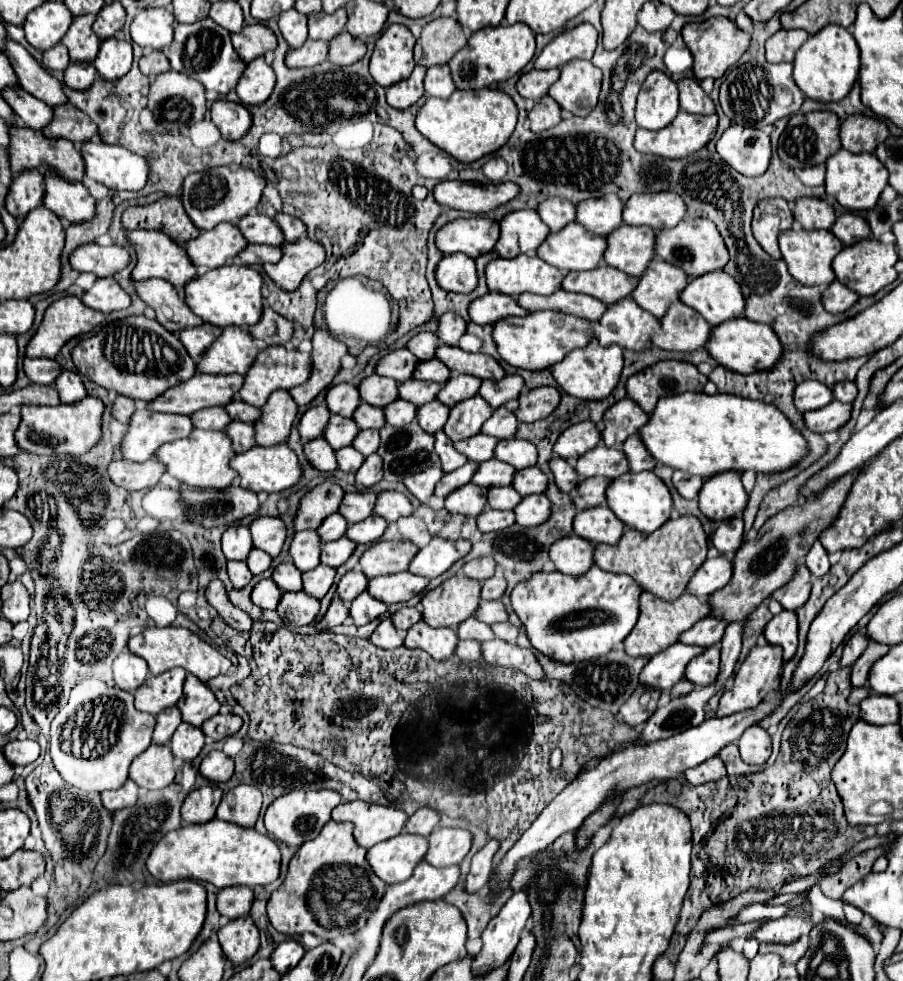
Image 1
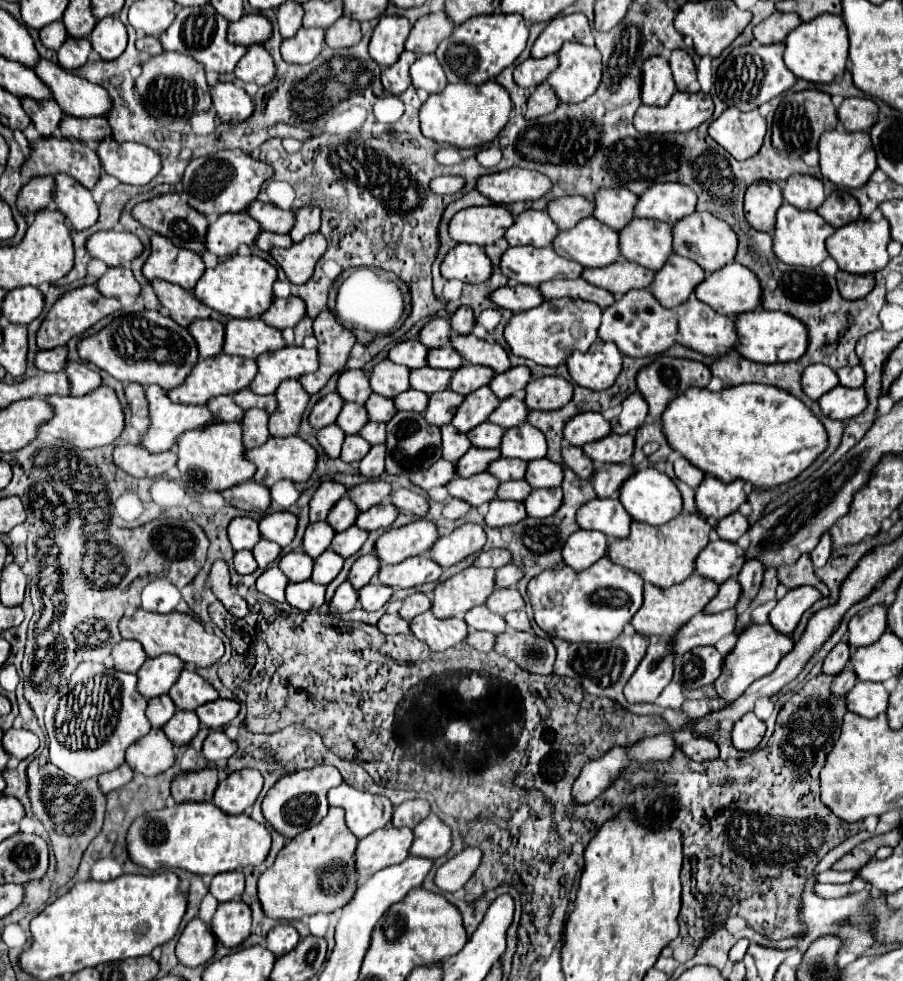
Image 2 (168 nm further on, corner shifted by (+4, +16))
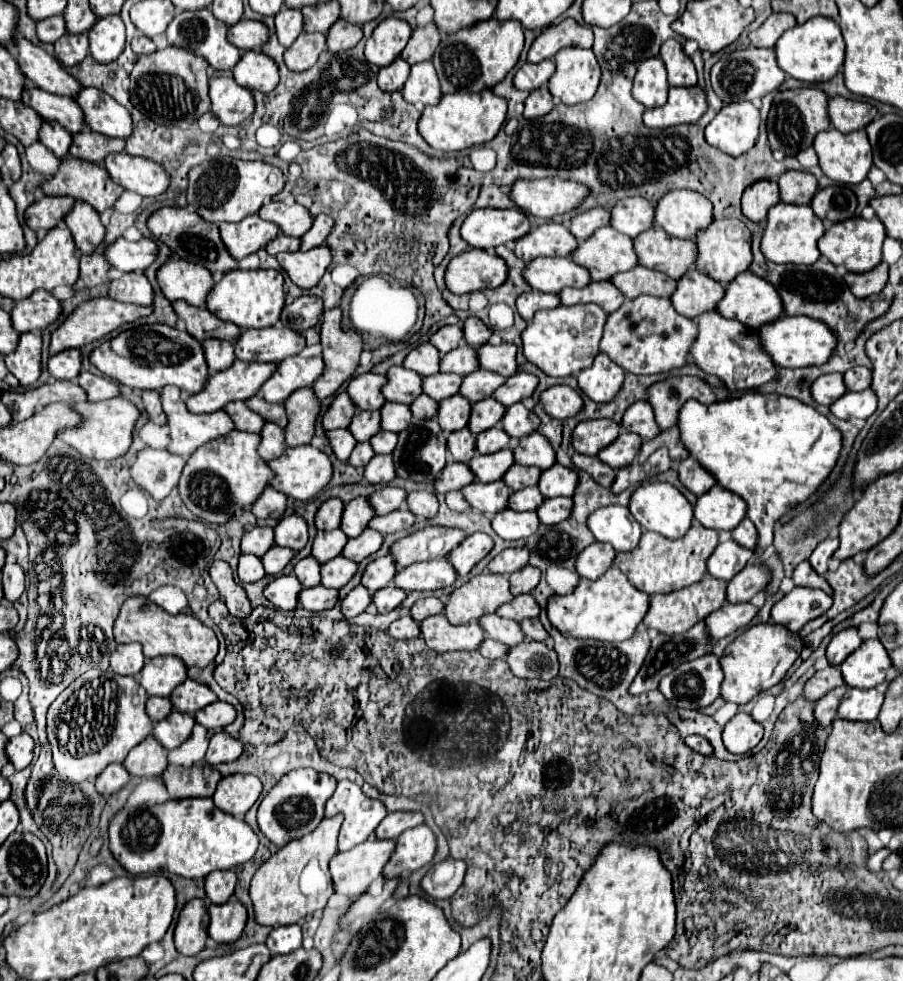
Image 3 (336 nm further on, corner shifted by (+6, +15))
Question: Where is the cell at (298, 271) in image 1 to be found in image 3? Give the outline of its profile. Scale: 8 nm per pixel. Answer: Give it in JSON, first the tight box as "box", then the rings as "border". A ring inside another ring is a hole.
{"box":[276,245,332,289],"border":[[[326,245],[310,251],[278,253],[276,259],[280,267],[288,273],[288,277],[302,289],[312,289],[314,285],[318,285],[318,281],[332,263],[332,255]]]}

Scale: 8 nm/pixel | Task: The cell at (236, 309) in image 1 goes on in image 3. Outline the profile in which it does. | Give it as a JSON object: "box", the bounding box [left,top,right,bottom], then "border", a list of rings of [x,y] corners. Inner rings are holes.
{"box":[206,269,284,329],"border":[[[234,269],[222,277],[220,283],[208,295],[206,307],[220,317],[222,321],[230,321],[240,329],[264,329],[272,327],[280,321],[280,313],[284,307],[284,277],[274,269],[258,269],[258,271],[244,271]]]}

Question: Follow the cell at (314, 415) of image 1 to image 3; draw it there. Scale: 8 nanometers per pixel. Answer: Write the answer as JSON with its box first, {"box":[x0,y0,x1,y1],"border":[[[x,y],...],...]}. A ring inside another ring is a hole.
{"box":[322,393,356,431],"border":[[[340,393],[340,395],[334,397],[330,409],[326,411],[326,415],[322,419],[322,425],[324,425],[326,431],[340,429],[340,427],[346,429],[350,425],[350,421],[352,421],[354,413],[356,413],[354,401],[348,397],[348,393]]]}

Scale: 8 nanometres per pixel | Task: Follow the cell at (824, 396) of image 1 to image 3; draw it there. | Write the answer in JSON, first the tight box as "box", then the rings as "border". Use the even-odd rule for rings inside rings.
{"box":[812,373,846,405],"border":[[[832,373],[832,375],[820,375],[814,383],[812,383],[812,395],[818,403],[822,405],[832,405],[838,397],[842,397],[846,393],[844,387],[844,379],[840,373]]]}

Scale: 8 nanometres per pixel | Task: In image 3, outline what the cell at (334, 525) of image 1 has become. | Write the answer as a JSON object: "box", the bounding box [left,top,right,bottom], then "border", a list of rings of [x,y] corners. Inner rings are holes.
{"box":[340,497,376,537],"border":[[[356,497],[350,503],[346,503],[340,529],[348,537],[358,537],[368,527],[368,523],[374,515],[376,515],[376,511],[368,503],[368,497]]]}

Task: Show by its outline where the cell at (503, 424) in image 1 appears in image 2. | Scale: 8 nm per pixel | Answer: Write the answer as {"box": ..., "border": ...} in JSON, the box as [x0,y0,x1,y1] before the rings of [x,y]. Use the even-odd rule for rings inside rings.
{"box":[488,396,528,430],"border":[[[508,396],[508,398],[500,400],[500,408],[496,408],[496,412],[492,412],[492,416],[488,416],[488,420],[506,430],[506,428],[526,422],[526,414],[528,414],[526,404],[514,396]]]}

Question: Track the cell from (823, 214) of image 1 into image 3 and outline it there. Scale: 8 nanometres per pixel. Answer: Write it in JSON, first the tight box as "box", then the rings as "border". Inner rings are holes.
{"box":[778,171,818,205],"border":[[[786,171],[778,179],[780,199],[794,205],[808,205],[818,191],[818,181],[806,171]]]}

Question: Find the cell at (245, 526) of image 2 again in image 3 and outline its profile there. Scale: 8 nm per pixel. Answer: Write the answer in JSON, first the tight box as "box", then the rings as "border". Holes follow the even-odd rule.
{"box":[242,527,274,557],"border":[[[256,527],[246,533],[242,539],[242,553],[252,553],[262,557],[270,547],[274,547],[274,529],[272,527]]]}

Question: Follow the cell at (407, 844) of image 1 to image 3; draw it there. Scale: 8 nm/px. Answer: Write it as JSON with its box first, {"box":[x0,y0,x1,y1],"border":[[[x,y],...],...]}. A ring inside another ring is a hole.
{"box":[330,837,396,897],"border":[[[372,837],[350,851],[336,853],[330,861],[334,891],[346,897],[362,895],[370,883],[382,875],[382,867],[390,859],[394,847],[396,841]]]}

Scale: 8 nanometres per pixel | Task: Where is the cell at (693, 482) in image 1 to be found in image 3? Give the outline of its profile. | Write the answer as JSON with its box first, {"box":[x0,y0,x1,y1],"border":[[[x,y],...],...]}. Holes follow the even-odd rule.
{"box":[678,457,716,495],"border":[[[688,457],[684,461],[680,461],[678,467],[680,473],[680,481],[694,493],[694,495],[704,495],[710,491],[710,487],[716,485],[714,475],[704,469],[702,465],[698,465],[698,461],[694,457]]]}

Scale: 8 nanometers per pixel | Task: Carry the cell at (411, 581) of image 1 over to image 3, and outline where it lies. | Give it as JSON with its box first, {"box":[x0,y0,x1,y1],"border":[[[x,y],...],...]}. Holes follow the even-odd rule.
{"box":[394,559,458,591],"border":[[[448,559],[428,561],[428,563],[414,563],[410,567],[398,569],[394,577],[394,585],[410,591],[436,591],[442,587],[454,585],[458,573],[452,569],[452,563]]]}

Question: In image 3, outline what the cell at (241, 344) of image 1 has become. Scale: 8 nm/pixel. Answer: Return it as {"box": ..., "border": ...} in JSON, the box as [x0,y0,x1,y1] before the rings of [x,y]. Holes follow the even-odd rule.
{"box":[236,327,306,363],"border":[[[288,327],[246,329],[236,341],[236,357],[242,361],[280,363],[286,357],[298,355],[306,347],[306,339]]]}

